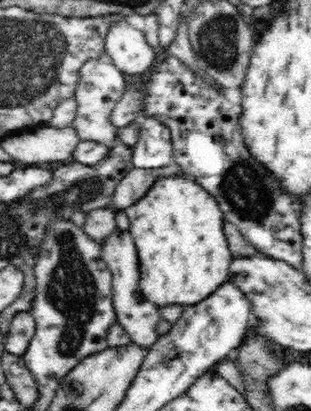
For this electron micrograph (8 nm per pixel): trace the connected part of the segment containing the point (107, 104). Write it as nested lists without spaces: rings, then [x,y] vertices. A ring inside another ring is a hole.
[[[104,51],[94,59],[87,60],[79,69],[79,82],[75,87],[77,107],[73,121],[80,140],[102,143],[106,147],[114,147],[119,141],[116,126],[110,124],[110,113],[122,99],[130,83],[126,76],[113,64],[113,59]]]

